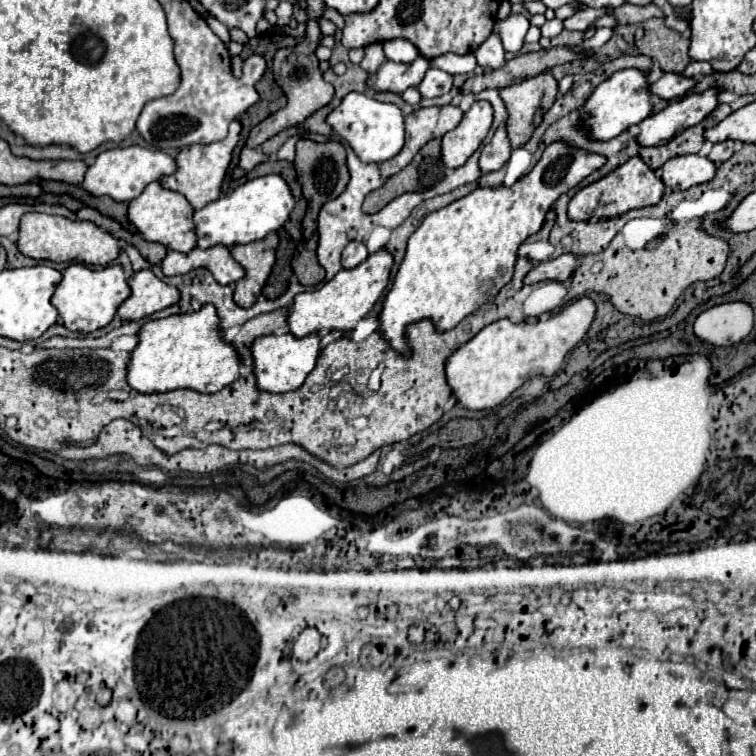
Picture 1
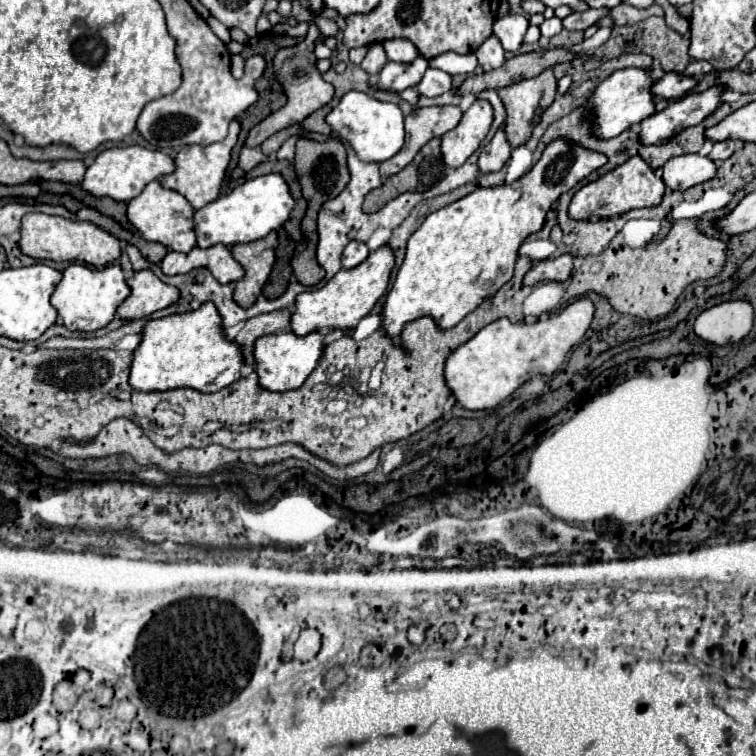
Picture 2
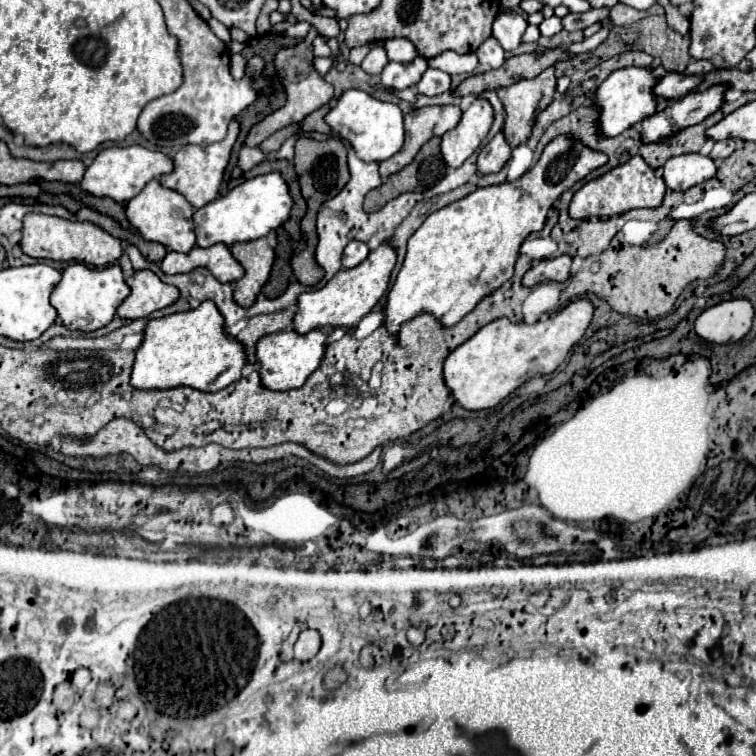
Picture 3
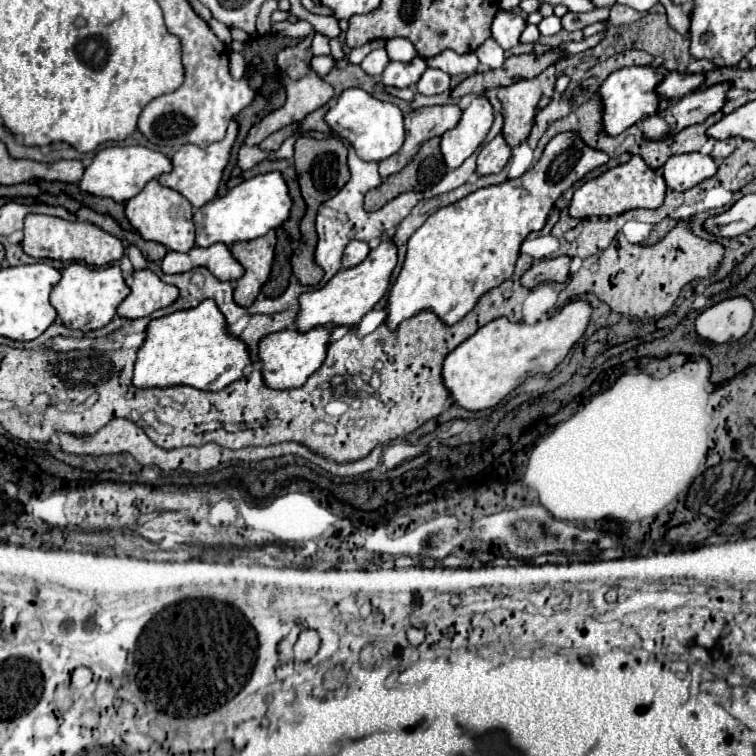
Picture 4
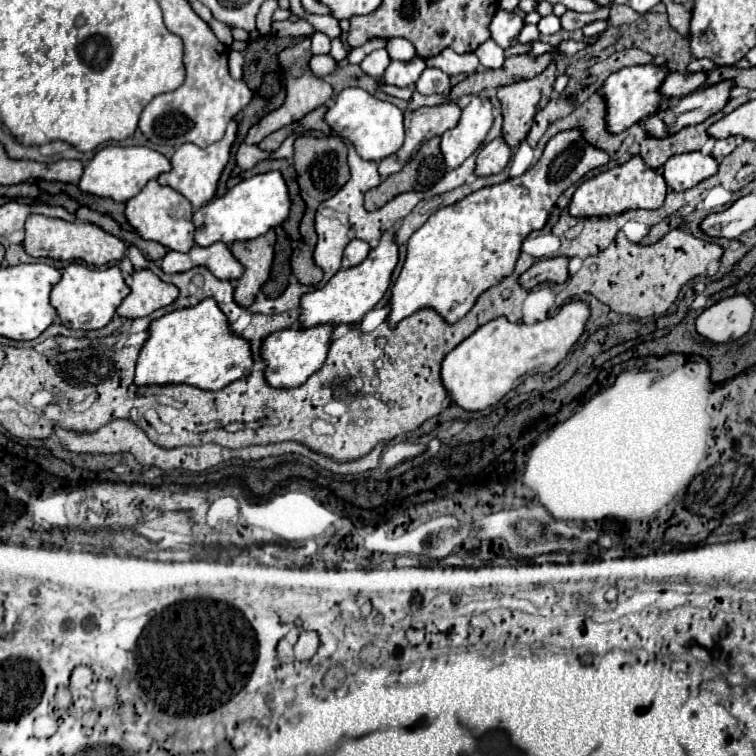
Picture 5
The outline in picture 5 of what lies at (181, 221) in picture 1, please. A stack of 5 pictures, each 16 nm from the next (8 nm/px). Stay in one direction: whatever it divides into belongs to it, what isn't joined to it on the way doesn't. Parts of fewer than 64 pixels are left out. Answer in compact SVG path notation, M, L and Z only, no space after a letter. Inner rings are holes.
M150 180L138 196L126 202L126 218L144 240L160 242L168 250L188 252L194 246L194 224L190 202L180 192L168 186L160 186L156 180Z

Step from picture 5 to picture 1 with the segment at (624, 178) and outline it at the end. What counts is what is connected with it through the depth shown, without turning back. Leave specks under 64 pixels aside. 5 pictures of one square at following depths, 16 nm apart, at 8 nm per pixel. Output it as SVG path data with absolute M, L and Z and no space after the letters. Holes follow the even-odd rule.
M630 158L626 164L618 166L614 172L606 174L598 182L582 188L568 204L568 218L580 222L580 220L590 220L590 218L620 216L632 208L658 204L662 194L664 194L662 180L640 158Z

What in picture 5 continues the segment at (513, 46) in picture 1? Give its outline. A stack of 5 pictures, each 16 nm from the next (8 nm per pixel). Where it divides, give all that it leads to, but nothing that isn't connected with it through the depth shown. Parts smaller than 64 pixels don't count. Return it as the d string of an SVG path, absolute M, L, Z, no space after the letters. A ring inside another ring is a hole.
M498 10L492 24L490 24L490 32L492 32L492 38L504 48L512 48L516 44L516 38L518 34L522 32L524 28L524 16L522 14L516 14L516 12L506 12L506 10Z

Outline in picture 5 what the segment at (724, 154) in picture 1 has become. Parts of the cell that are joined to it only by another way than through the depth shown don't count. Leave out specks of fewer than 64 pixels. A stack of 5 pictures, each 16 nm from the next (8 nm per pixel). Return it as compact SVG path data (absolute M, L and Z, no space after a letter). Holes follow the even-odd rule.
M730 136L730 138L726 138L726 140L716 140L714 150L712 150L712 156L714 156L716 160L720 160L720 158L728 156L734 148L736 148L736 138L734 138L734 136Z

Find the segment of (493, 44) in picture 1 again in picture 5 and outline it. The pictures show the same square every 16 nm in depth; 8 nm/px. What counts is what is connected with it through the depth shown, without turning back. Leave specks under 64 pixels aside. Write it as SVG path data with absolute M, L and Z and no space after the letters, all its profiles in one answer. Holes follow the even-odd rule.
M488 38L482 46L478 46L476 56L478 56L480 64L488 66L488 68L500 68L504 64L504 58L506 58L504 50L492 38Z

